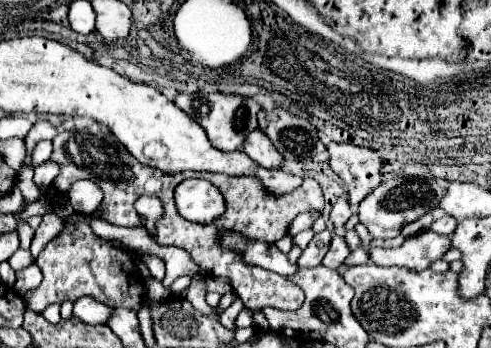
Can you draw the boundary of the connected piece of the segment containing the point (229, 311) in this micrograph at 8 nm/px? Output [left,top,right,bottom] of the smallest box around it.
[219,299,245,329]

